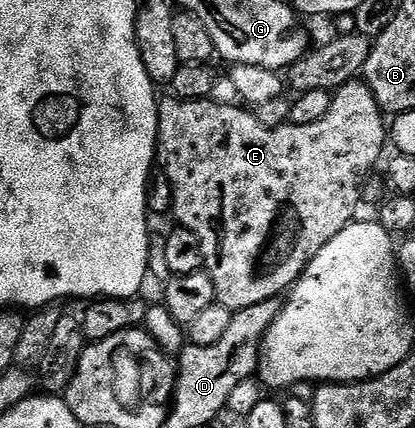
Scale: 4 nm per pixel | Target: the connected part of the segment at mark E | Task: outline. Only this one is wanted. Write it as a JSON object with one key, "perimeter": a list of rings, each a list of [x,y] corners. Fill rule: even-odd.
{"perimeter":[[[354,80],[340,86],[333,94],[333,106],[327,112],[327,116],[323,116],[323,120],[315,120],[315,124],[298,126],[286,124],[279,128],[267,128],[259,124],[259,120],[244,105],[228,106],[225,102],[217,101],[204,98],[183,100],[172,96],[162,97],[157,107],[155,162],[160,173],[165,174],[171,184],[173,193],[171,214],[172,217],[177,217],[176,225],[189,232],[201,246],[203,270],[213,282],[216,305],[223,306],[230,312],[236,312],[243,308],[251,308],[253,304],[263,304],[272,298],[281,298],[309,267],[309,262],[315,260],[319,252],[323,252],[326,244],[335,240],[335,236],[339,236],[339,232],[343,232],[343,228],[347,228],[350,222],[358,217],[357,205],[362,205],[362,190],[370,181],[369,173],[372,172],[373,165],[380,160],[381,153],[385,150],[385,142],[387,146],[387,122],[364,80]]]}

